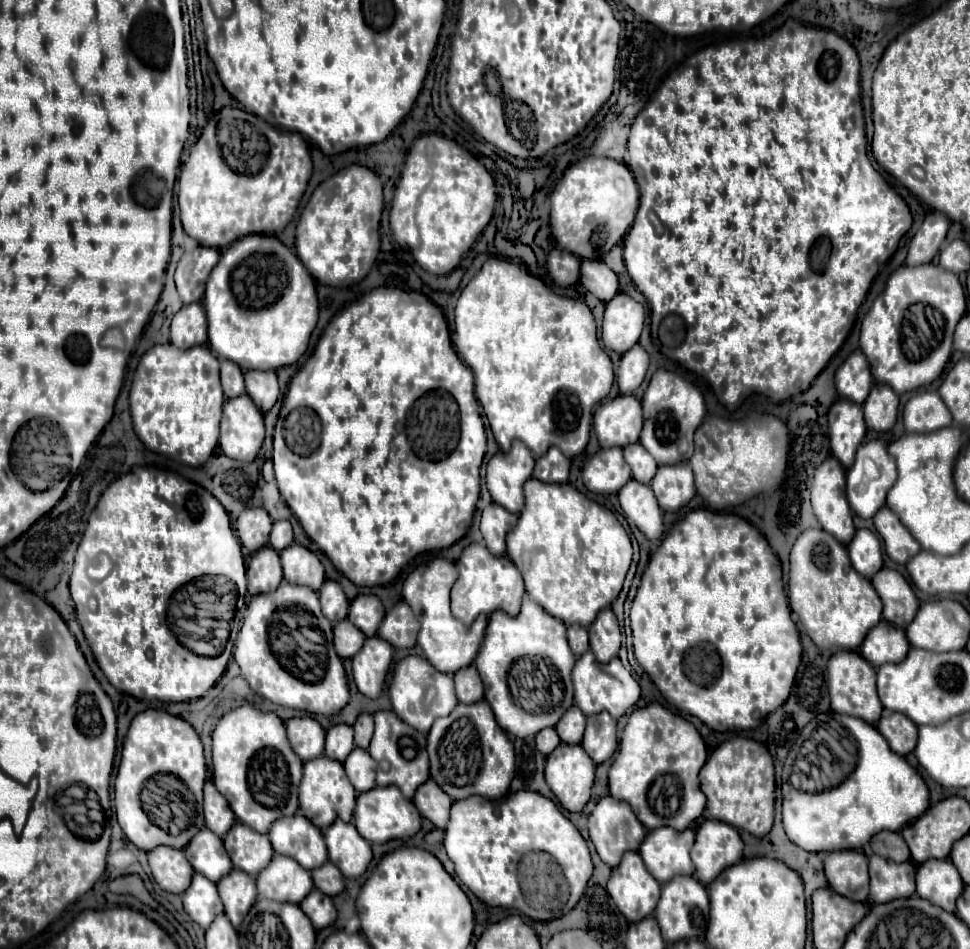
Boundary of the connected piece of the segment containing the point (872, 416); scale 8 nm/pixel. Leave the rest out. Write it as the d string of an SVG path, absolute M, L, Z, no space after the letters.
M875 383L867 401L863 403L867 427L875 431L889 431L897 421L897 409L899 409L899 395L893 393L889 385Z

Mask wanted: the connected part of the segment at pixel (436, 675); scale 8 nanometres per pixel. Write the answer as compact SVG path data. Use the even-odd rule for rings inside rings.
M407 655L395 665L391 683L389 683L389 699L397 717L401 717L407 725L413 725L415 729L421 729L421 733L427 733L437 717L447 717L459 703L455 697L453 679L445 673L435 671L429 665L429 661L419 655ZM427 695L429 695L429 701L427 701Z

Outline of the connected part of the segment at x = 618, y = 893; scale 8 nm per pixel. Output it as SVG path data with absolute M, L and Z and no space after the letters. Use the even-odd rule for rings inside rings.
M625 853L621 865L613 869L607 891L627 921L641 921L657 907L661 885L645 869L639 853Z

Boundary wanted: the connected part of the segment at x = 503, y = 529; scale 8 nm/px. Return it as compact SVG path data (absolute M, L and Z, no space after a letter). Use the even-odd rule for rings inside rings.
M491 503L481 513L481 535L493 555L505 555L505 535L515 527L517 515L505 507Z

